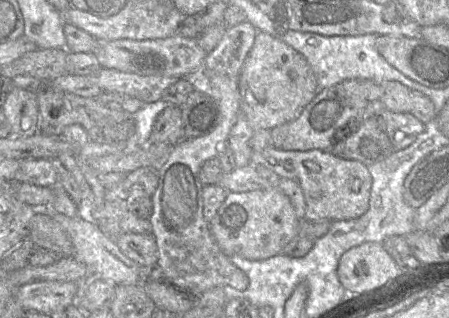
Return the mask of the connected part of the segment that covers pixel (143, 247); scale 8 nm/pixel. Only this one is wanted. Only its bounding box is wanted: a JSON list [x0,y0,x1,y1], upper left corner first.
[116,233,159,266]

